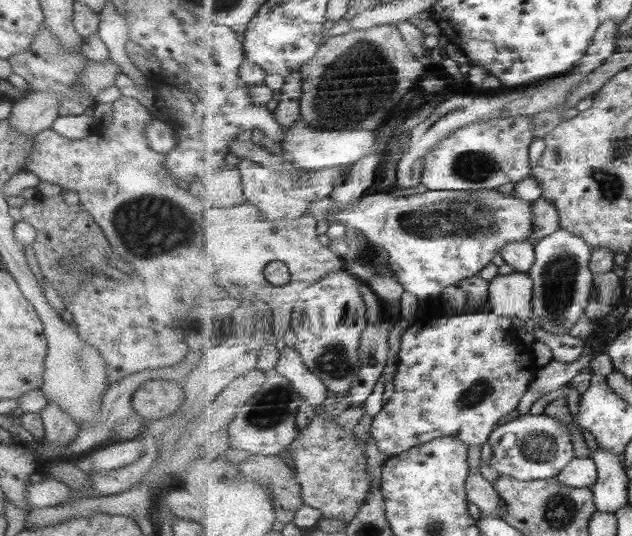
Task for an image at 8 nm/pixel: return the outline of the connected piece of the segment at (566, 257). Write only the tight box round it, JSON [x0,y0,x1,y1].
[528,229,595,335]

